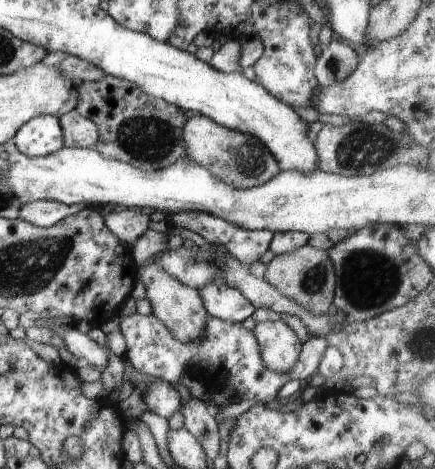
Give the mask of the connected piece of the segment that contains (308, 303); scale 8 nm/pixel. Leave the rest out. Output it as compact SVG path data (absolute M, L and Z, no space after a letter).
M306 243L292 252L276 255L267 264L263 279L308 312L326 314L332 306L336 290L335 270L327 250Z

